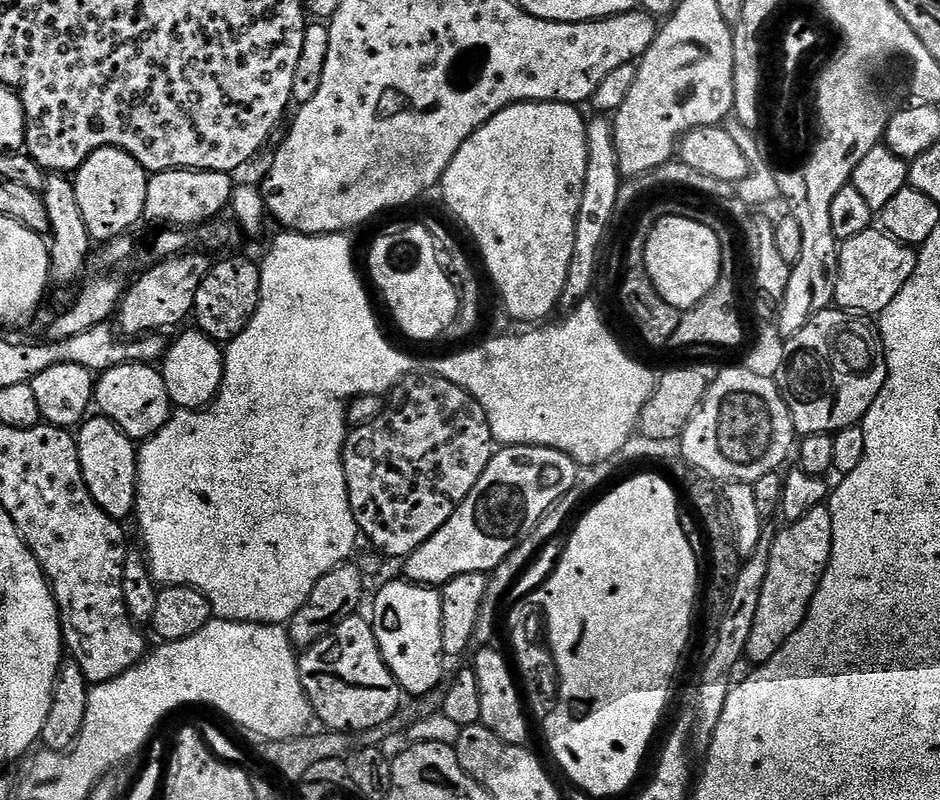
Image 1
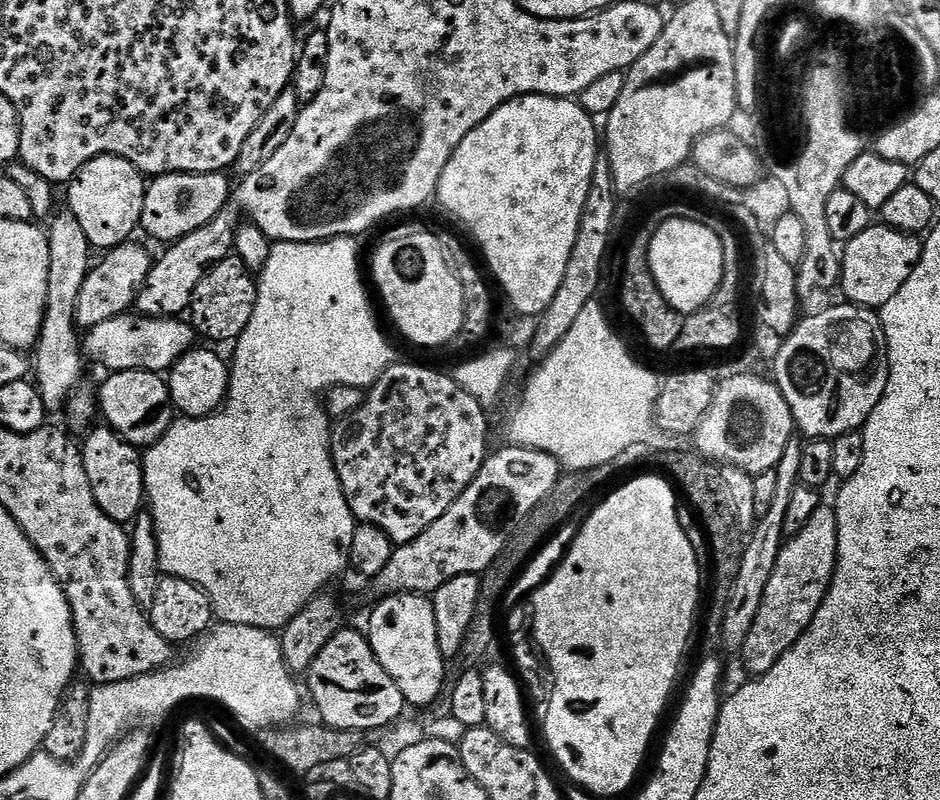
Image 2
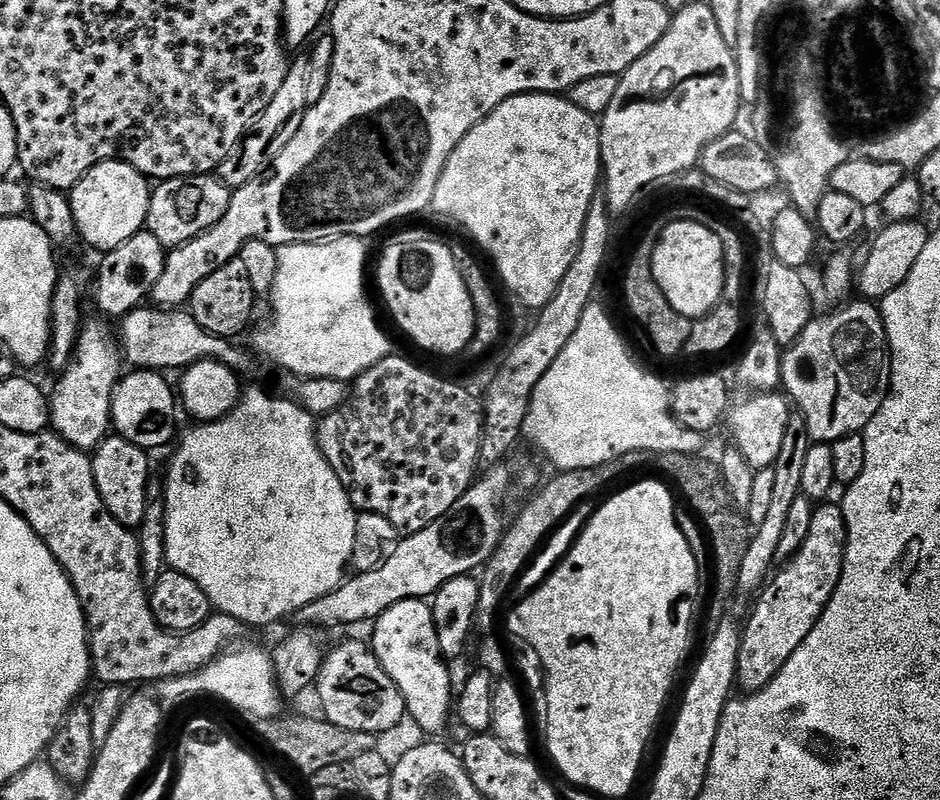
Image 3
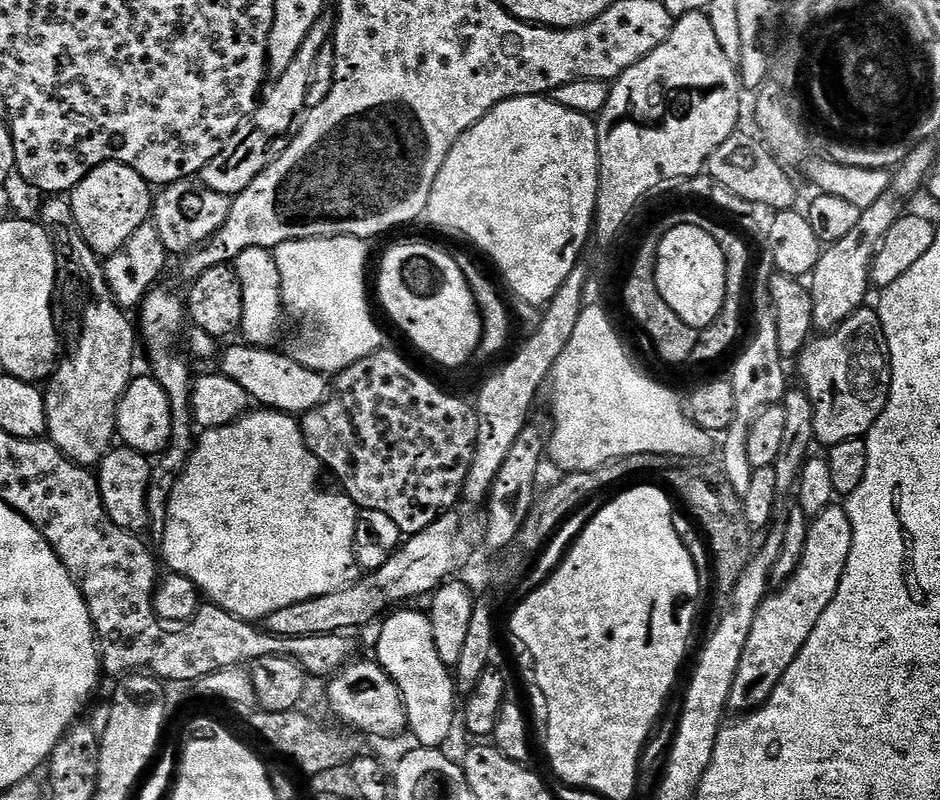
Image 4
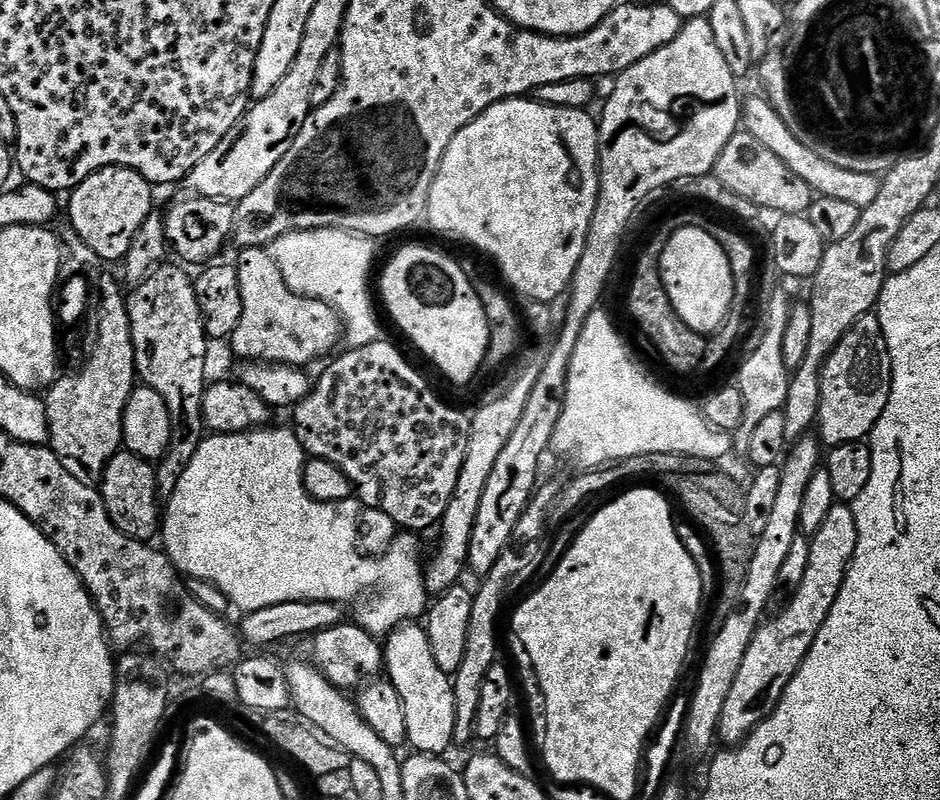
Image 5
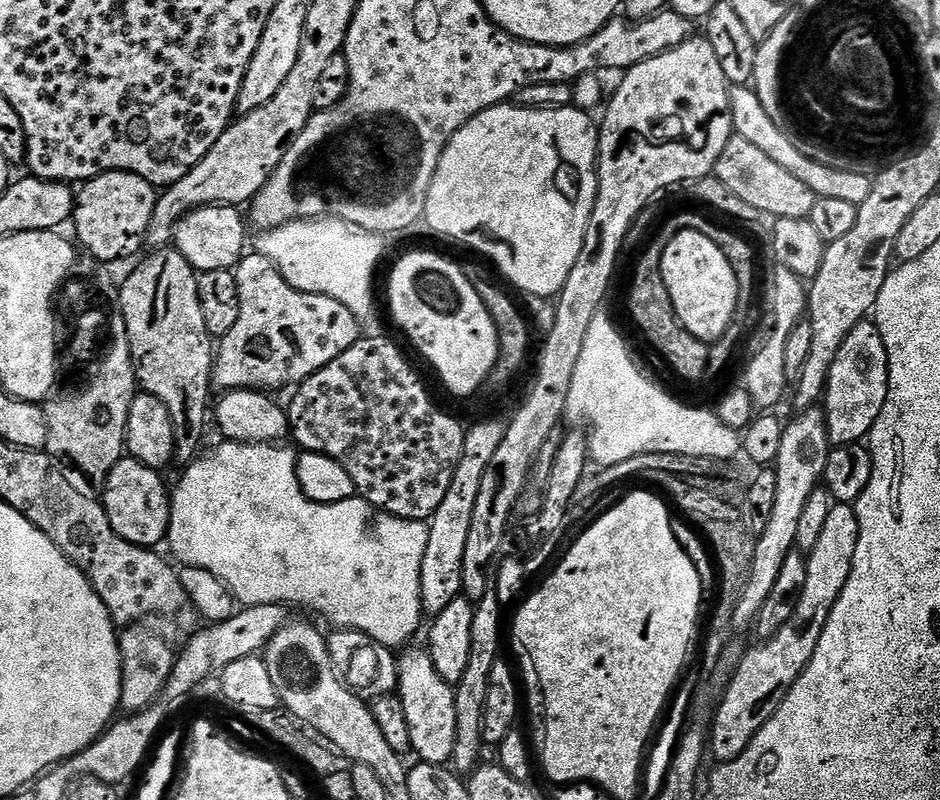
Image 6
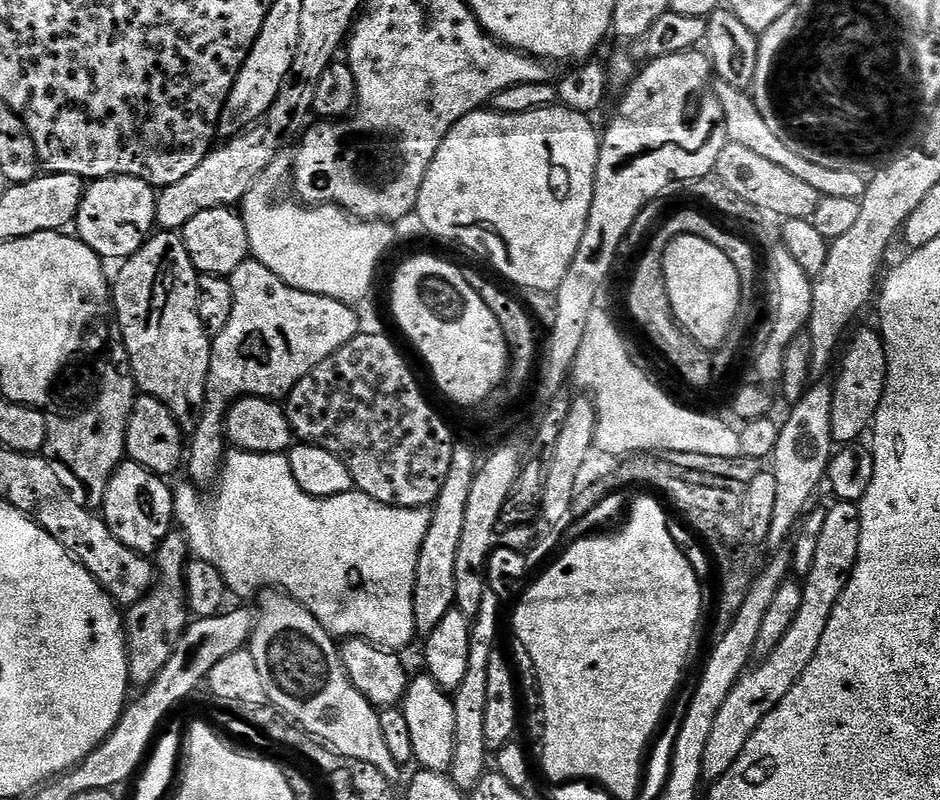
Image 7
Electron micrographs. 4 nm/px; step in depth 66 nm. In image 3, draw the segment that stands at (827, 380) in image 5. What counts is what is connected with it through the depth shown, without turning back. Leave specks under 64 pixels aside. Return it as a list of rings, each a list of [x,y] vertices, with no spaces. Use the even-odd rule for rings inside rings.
[[[863,298],[857,301],[857,304],[845,303],[840,306],[845,308],[840,308],[829,316],[817,315],[808,323],[806,330],[802,330],[798,342],[791,344],[783,353],[780,379],[783,391],[794,405],[795,411],[806,422],[808,436],[813,441],[826,445],[863,433],[864,427],[883,404],[892,381],[892,351],[888,345],[888,335],[880,309],[875,303]]]

